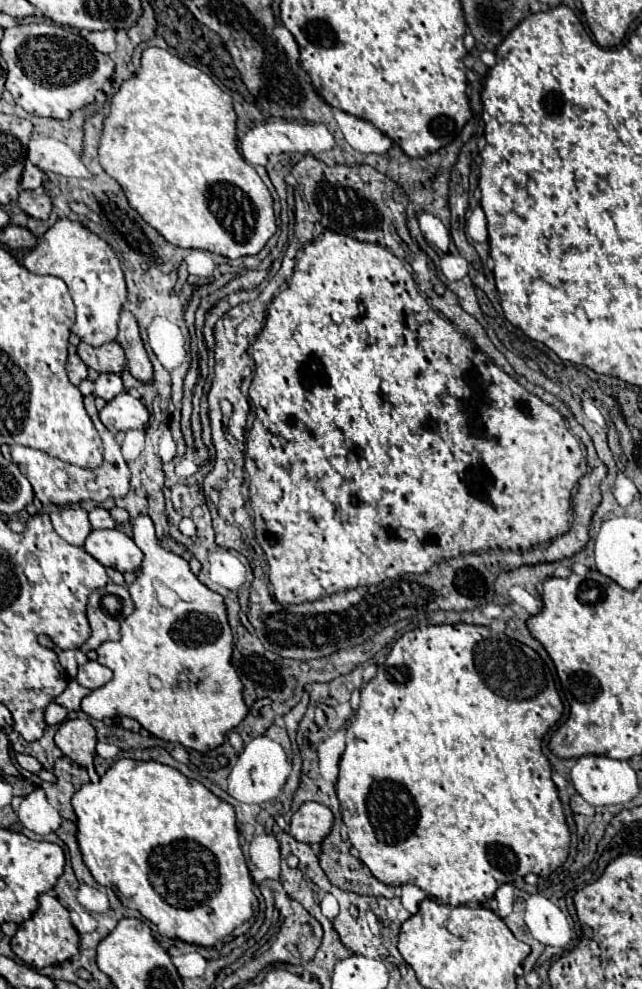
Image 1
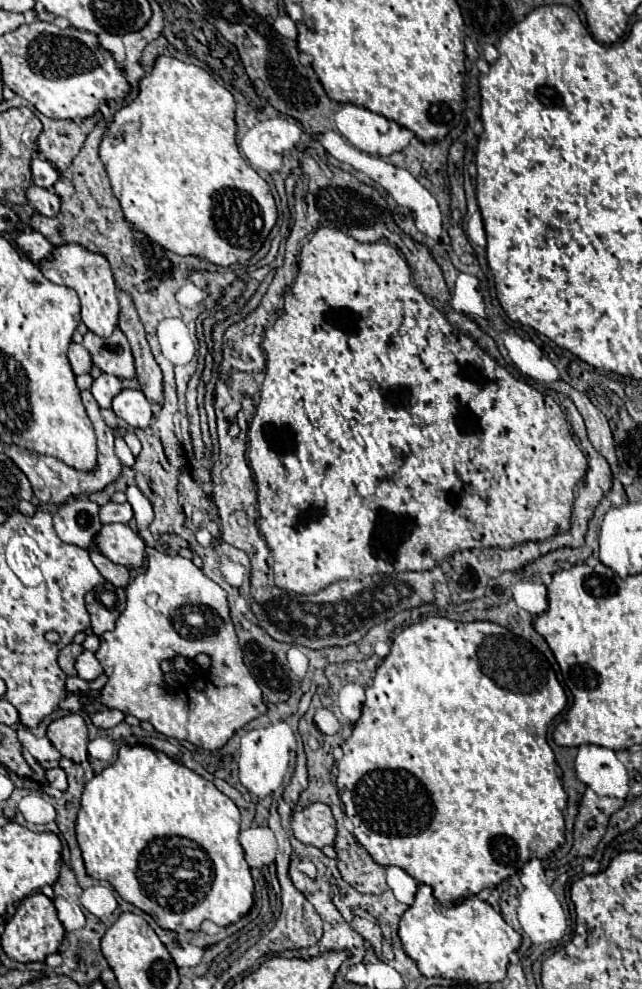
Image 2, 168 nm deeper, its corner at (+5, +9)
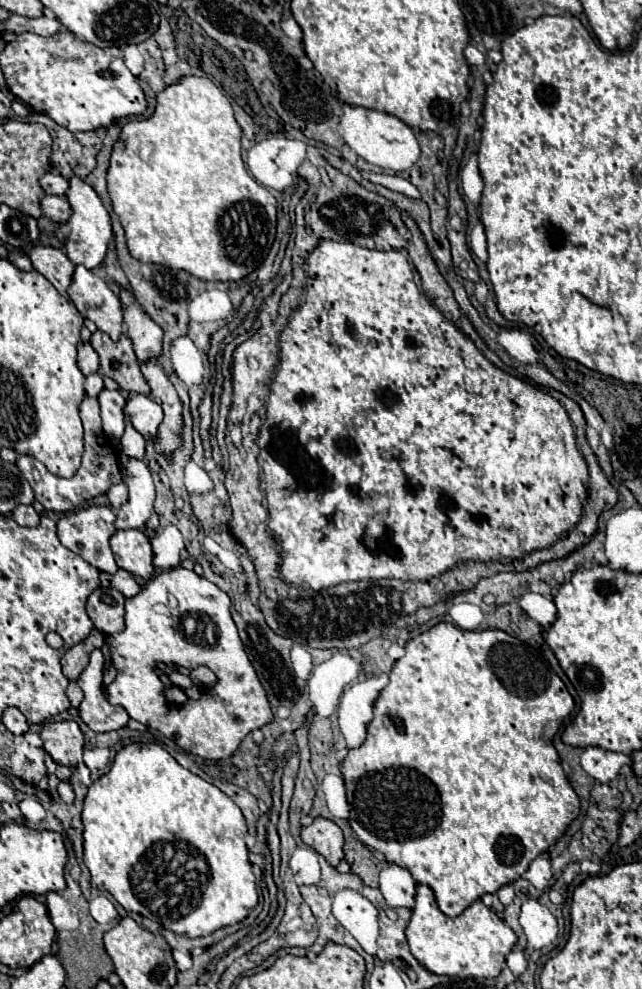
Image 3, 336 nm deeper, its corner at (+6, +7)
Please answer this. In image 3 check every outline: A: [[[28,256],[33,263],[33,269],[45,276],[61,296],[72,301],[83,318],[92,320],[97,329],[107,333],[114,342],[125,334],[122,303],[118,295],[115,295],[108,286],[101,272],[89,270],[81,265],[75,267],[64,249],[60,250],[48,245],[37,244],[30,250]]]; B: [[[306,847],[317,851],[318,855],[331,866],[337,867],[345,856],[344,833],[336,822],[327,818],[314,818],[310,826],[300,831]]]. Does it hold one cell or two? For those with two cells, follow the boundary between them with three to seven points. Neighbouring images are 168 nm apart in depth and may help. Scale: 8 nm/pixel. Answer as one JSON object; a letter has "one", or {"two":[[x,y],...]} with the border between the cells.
{"A":{"two":[[76,267],[73,270],[72,280],[67,288],[67,293],[71,300]]},"B":"one"}

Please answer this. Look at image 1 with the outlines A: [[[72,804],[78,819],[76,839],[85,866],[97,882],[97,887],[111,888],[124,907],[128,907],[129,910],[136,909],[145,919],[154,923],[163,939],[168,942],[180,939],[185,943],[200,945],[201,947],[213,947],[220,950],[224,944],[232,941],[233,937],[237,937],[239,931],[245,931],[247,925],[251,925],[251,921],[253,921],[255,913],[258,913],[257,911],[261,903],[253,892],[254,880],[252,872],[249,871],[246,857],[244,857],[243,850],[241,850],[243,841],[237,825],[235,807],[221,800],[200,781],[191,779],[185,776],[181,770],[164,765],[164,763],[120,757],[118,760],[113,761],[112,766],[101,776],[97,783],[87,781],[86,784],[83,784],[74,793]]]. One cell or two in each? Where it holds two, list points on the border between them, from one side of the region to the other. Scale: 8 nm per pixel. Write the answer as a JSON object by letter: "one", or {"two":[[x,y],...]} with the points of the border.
{"A":"one"}

